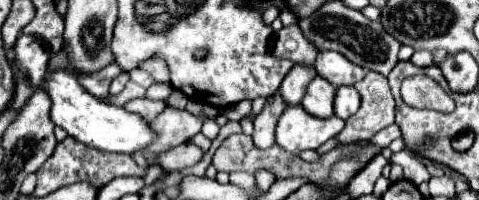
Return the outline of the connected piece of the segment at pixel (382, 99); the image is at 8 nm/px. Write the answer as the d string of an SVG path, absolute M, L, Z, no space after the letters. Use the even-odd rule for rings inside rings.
M369 72L355 88L361 94L361 108L345 120L345 128L335 138L339 146L369 140L373 134L395 122L395 100L385 76Z

